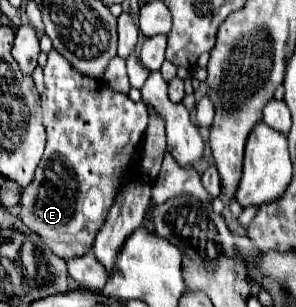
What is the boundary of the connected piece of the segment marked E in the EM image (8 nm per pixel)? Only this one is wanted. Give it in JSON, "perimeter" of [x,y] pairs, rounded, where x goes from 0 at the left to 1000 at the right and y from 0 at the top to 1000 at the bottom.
{"perimeter":[[[196,166],[162,173],[162,205],[149,218],[149,303],[142,303],[142,375],[155,414],[155,485],[142,524],[122,550],[108,596],[74,622],[74,720],[81,733],[128,759],[155,805],[196,837],[277,831],[291,805],[311,805],[324,752],[345,739],[358,694],[419,596],[419,550],[466,544],[466,472],[500,407],[500,375],[486,329],[453,336],[432,309],[365,290],[345,264],[264,238]]]}

